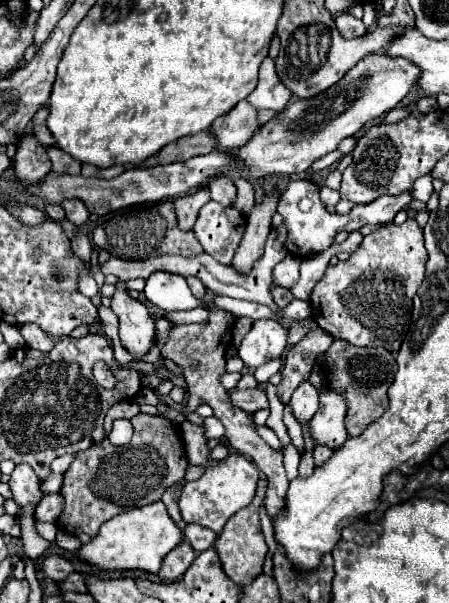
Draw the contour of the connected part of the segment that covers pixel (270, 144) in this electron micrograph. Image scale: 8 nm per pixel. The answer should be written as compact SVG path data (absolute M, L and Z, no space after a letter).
M383 54L365 56L339 84L311 100L295 100L279 116L261 126L261 130L239 150L235 156L247 170L255 186L255 205L263 200L263 189L255 182L267 174L295 174L311 168L313 162L337 150L343 138L357 134L365 124L375 122L381 114L393 110L415 84L415 68L407 60L387 60Z

